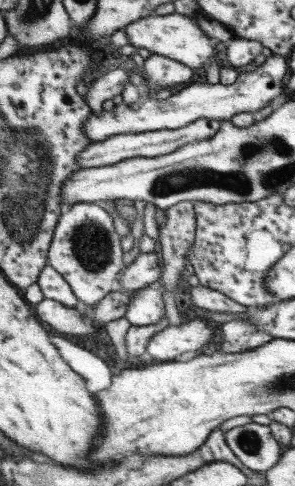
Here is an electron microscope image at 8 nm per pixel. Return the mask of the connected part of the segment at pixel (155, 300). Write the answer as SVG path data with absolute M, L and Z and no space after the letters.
M154 286L132 293L125 316L131 326L145 327L160 324L166 316L166 305L162 293Z

